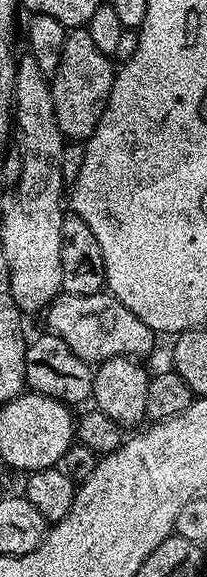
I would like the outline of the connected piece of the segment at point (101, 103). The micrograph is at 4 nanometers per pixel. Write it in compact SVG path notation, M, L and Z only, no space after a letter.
M85 27L67 32L64 51L60 55L60 67L56 67L50 81L56 123L63 138L84 143L94 134L96 123L100 123L100 115L108 103L115 72L115 62L102 53L96 43L92 43L92 35L88 35Z

